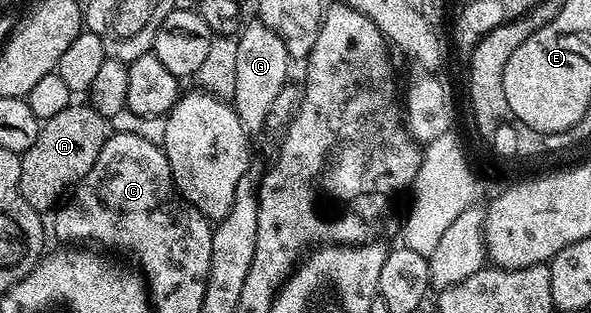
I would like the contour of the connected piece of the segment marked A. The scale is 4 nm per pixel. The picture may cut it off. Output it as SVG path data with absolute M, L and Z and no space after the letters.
M73 102L61 110L61 114L42 121L37 142L21 154L19 161L19 189L25 202L29 202L37 213L50 213L81 182L81 178L93 170L93 162L97 162L97 154L101 154L101 146L105 146L108 135L108 117L97 114L97 110L93 110L87 102Z

